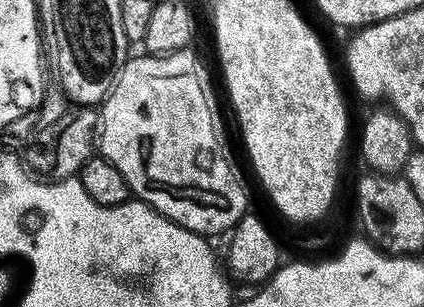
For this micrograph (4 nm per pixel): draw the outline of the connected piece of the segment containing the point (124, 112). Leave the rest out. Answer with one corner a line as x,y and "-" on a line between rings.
182,50
180,52
169,52
166,56
154,56
152,54
130,55
117,73
117,80
109,89
108,96
105,97
99,108
99,152
105,157
123,178
127,178
127,186
130,193
141,203
149,205
155,209
160,216
166,216
173,220
181,228
186,228
192,232
197,232
200,236
213,238
216,232
228,233
236,228
241,217
250,211
249,192
245,189
245,180
241,177
241,168
233,161
233,152
229,149
229,144
225,141
225,124
221,121
221,112
217,109
217,96
213,93
213,84
209,81
209,72
205,69
205,64
193,53
193,50

